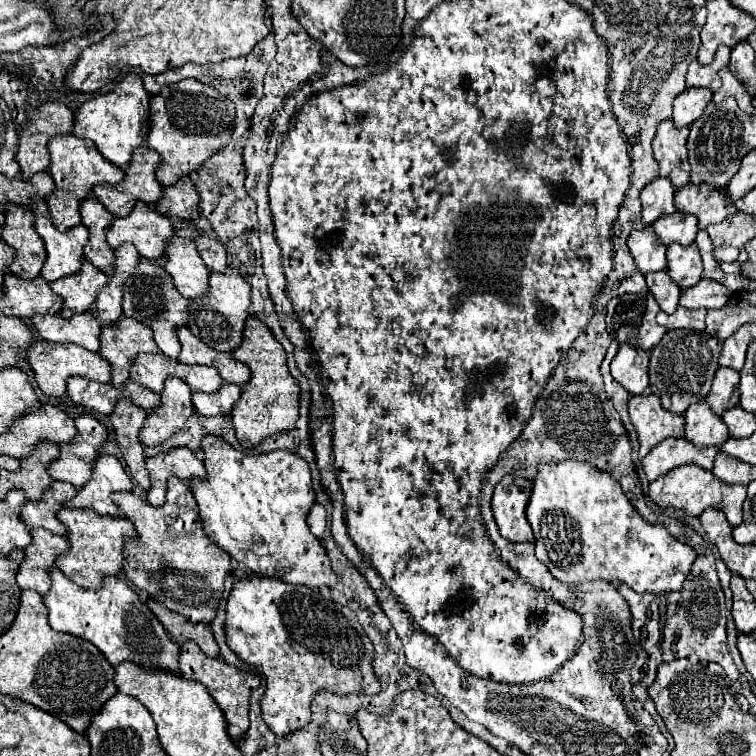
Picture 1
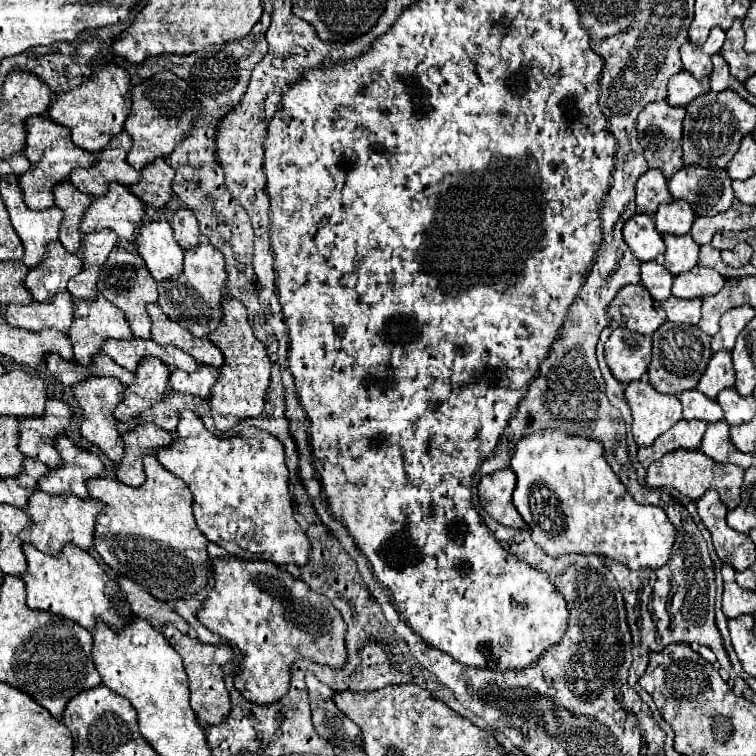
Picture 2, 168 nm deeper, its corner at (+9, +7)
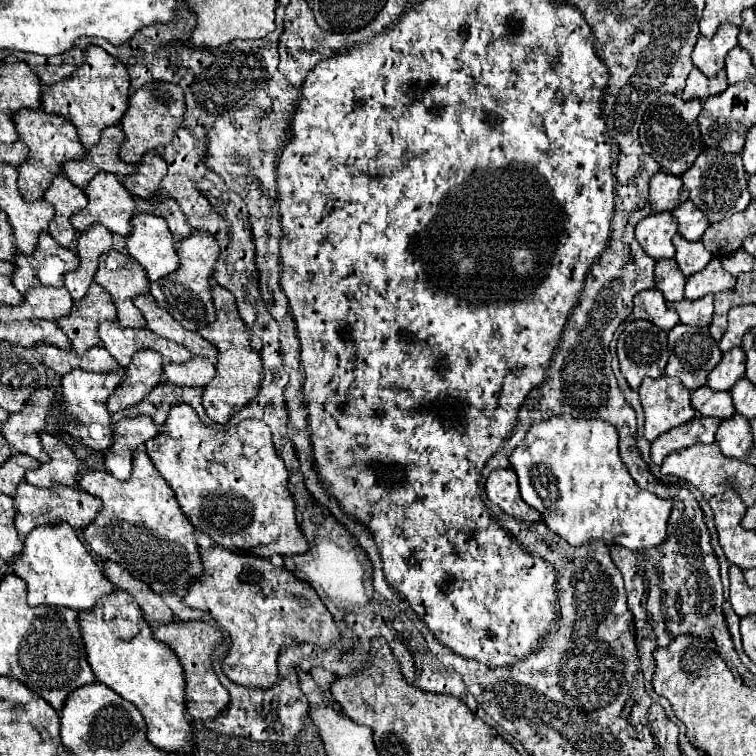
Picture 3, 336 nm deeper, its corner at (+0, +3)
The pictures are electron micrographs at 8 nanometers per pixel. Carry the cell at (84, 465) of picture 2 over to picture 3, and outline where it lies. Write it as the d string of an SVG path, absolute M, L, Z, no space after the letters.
M41 431L39 439L43 451L49 455L49 461L41 463L39 469L29 469L25 473L25 481L35 487L51 487L55 483L77 487L77 475L83 463L73 455L73 451L63 441L49 435L47 431Z

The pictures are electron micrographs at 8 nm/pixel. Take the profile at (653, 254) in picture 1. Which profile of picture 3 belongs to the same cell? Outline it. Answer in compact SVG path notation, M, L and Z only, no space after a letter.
M669 211L645 217L635 229L639 245L653 259L671 259L675 255L675 247L671 243L675 233L677 233L677 221Z

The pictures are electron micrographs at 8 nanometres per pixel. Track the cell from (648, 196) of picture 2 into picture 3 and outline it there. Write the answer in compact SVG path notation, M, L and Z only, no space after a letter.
M659 171L657 175L651 177L649 203L653 207L653 213L673 211L685 199L687 199L687 191L683 189L681 177L675 177L675 175L669 175L663 171Z

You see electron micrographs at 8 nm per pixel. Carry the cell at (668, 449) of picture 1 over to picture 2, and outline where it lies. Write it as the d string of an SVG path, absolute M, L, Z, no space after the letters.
M678 421L668 433L660 435L650 447L640 447L638 449L638 461L642 467L648 469L650 463L658 461L670 451L676 449L700 449L700 441L704 437L708 423L704 421Z

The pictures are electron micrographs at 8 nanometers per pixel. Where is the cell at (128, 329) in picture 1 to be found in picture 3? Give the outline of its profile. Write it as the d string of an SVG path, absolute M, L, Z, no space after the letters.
M91 283L87 295L81 301L75 301L71 313L61 317L57 325L69 337L75 353L85 353L89 347L99 345L97 325L113 319L117 319L117 311L113 309L109 295L97 283Z

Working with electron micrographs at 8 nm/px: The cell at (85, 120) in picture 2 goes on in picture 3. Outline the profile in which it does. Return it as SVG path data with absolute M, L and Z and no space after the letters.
M97 45L85 49L83 65L69 75L65 81L55 85L43 85L41 109L45 113L59 113L67 117L79 133L79 139L85 149L89 149L99 139L99 131L109 125L117 125L129 107L129 73L121 61L111 57Z

